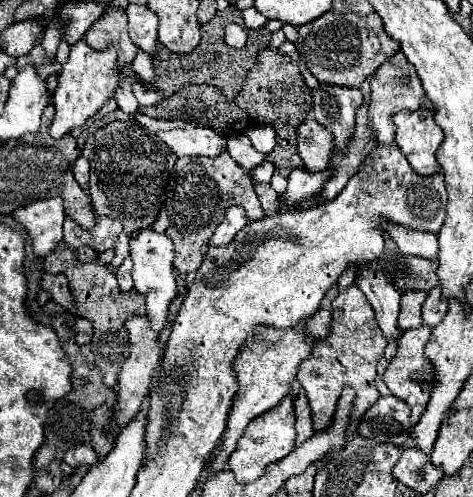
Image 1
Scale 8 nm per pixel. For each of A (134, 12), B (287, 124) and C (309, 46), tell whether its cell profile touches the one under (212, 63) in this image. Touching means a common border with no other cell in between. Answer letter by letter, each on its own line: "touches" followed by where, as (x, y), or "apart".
A: touches (157, 52)
B: touches (250, 69)
C: apart

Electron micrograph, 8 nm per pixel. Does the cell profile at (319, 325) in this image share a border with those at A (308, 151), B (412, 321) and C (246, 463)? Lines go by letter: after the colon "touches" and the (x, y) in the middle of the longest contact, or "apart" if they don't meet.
A: apart
B: apart
C: touches (250, 421)

